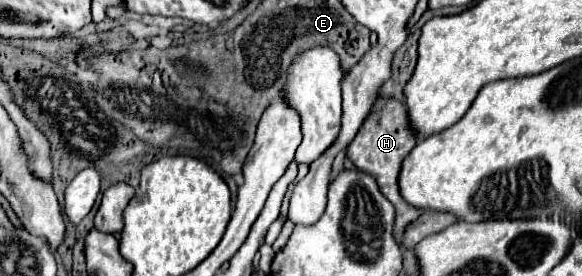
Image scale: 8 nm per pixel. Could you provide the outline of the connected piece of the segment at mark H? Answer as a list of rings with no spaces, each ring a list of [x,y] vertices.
[[[390,96],[390,98],[378,98],[372,112],[368,114],[368,118],[364,120],[364,124],[360,126],[356,138],[350,142],[346,156],[350,158],[352,164],[356,164],[360,170],[374,174],[378,180],[378,186],[382,190],[382,194],[394,204],[396,208],[396,230],[394,230],[394,238],[398,242],[400,238],[400,230],[404,230],[404,226],[408,222],[412,222],[414,218],[420,216],[420,210],[408,206],[400,192],[398,192],[398,172],[400,172],[400,164],[402,160],[408,156],[408,152],[416,146],[416,136],[410,132],[408,128],[408,116],[406,116],[406,108],[404,104]]]

